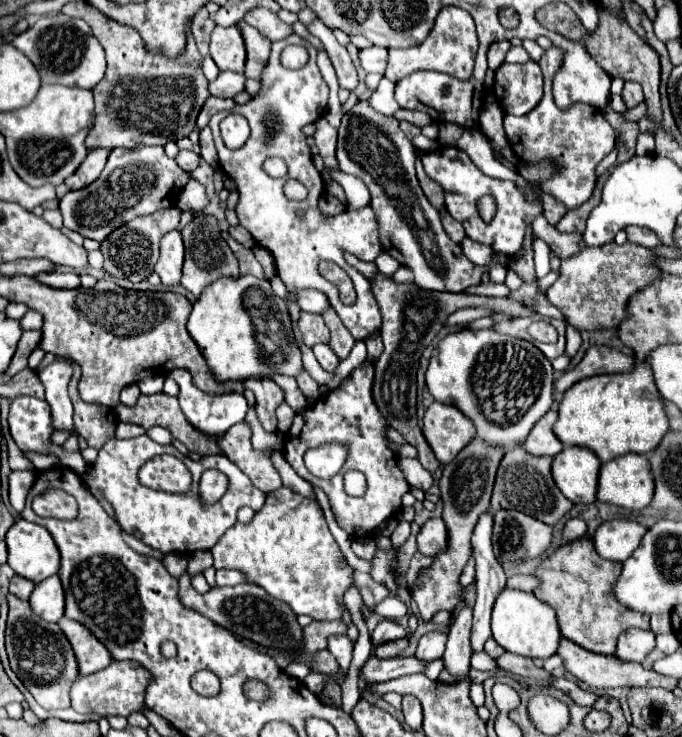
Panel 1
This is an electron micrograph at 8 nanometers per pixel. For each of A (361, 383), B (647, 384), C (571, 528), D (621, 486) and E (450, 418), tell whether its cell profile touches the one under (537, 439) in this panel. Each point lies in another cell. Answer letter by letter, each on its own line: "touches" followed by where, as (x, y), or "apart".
A: apart
B: touches (555, 432)
C: apart
D: apart
E: apart

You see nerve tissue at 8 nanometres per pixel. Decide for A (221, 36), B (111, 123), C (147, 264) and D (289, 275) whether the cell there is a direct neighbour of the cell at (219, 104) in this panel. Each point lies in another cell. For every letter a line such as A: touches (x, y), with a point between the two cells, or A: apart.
A: apart
B: touches (199, 110)
C: apart
D: touches (215, 114)

